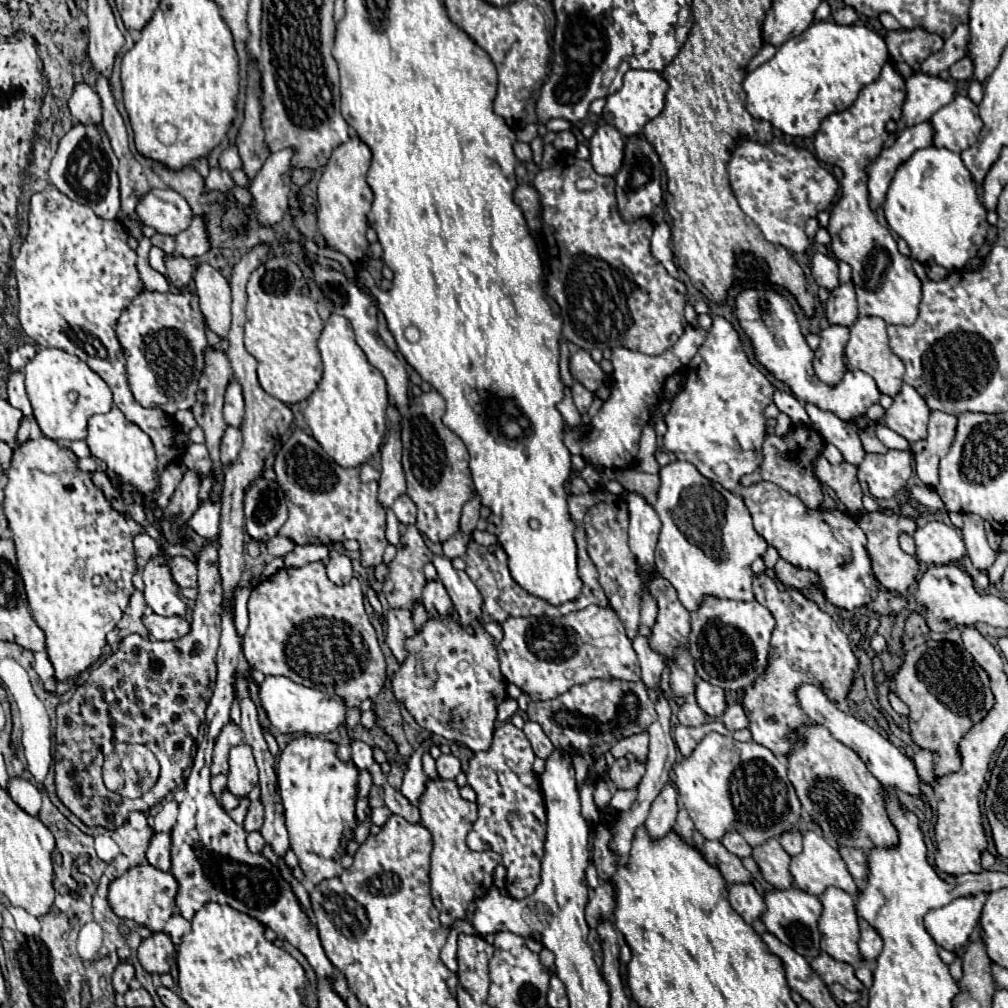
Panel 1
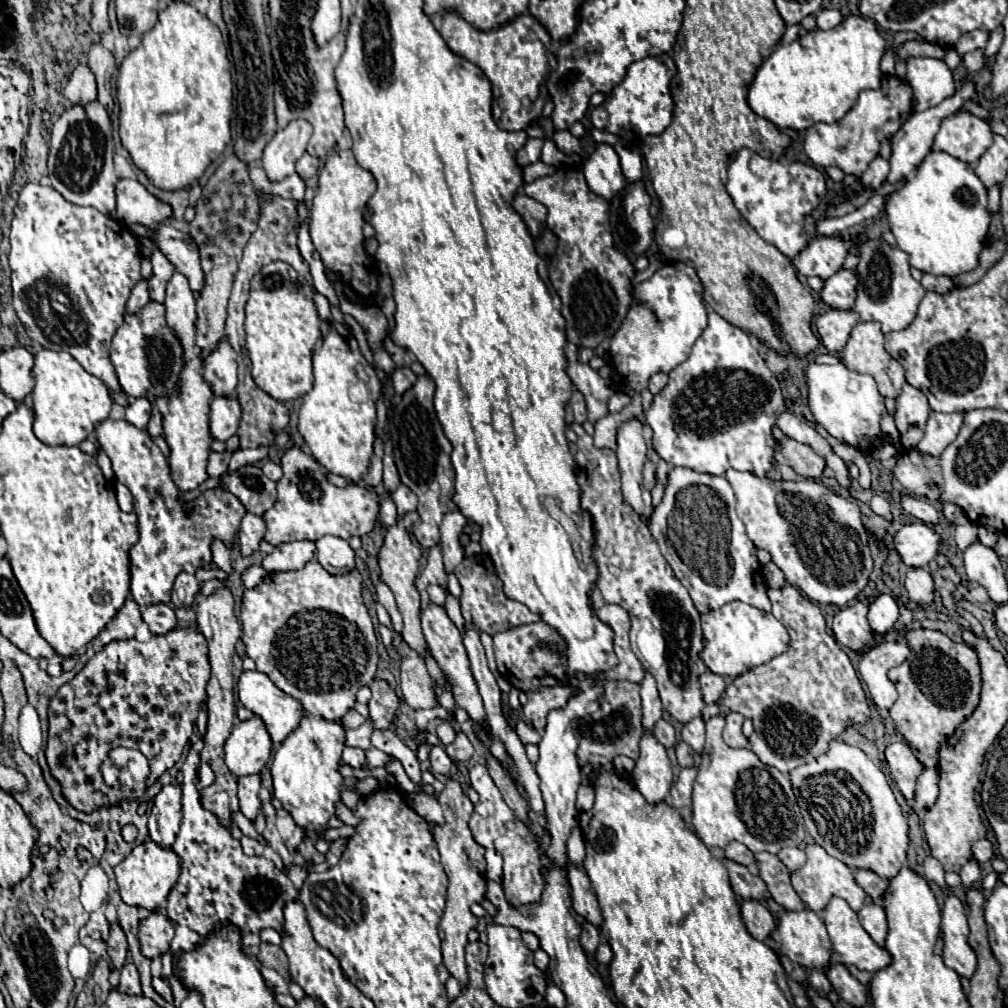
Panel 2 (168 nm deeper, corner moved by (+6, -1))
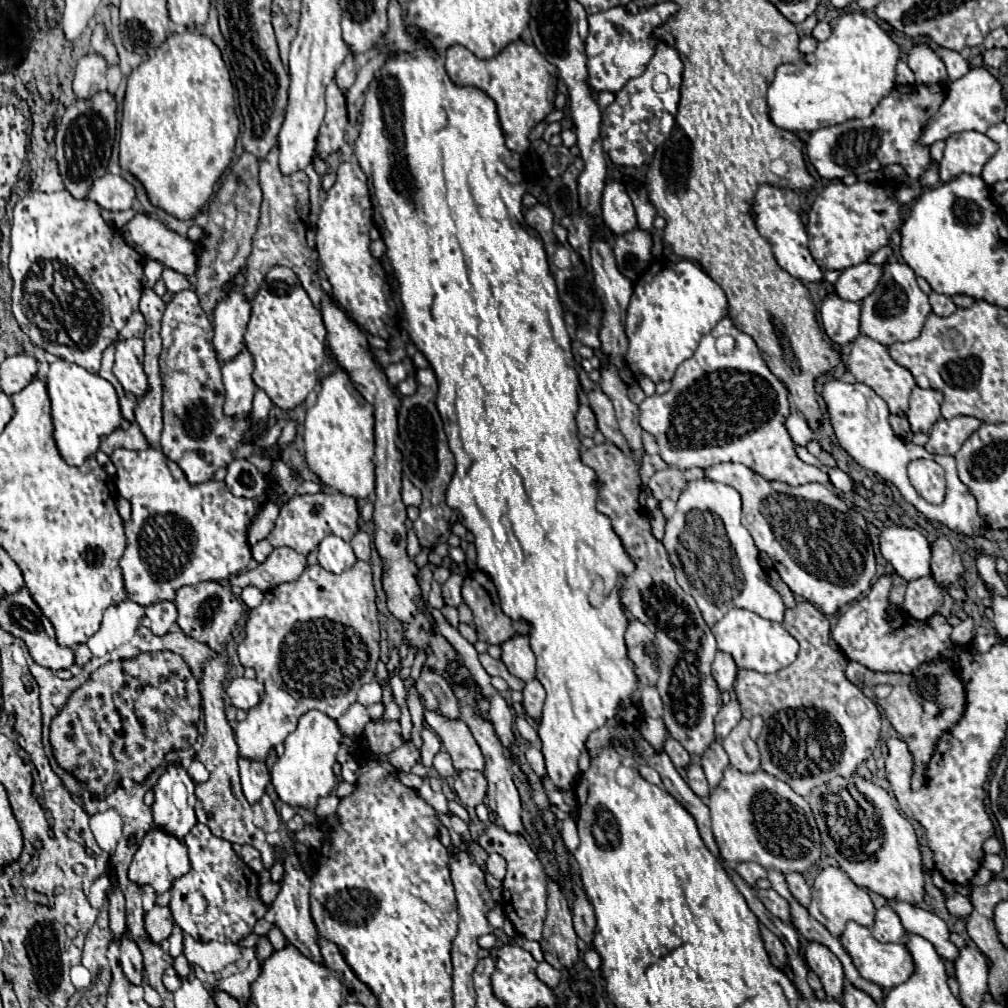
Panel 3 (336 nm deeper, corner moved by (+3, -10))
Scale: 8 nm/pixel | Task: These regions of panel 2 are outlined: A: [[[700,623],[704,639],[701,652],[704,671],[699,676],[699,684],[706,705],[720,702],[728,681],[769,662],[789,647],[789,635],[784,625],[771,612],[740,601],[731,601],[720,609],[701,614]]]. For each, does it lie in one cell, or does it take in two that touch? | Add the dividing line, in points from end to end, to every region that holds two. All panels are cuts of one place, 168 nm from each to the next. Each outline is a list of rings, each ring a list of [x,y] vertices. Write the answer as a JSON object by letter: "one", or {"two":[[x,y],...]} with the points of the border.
{"A":{"two":[[704,669],[713,671],[728,680]]}}

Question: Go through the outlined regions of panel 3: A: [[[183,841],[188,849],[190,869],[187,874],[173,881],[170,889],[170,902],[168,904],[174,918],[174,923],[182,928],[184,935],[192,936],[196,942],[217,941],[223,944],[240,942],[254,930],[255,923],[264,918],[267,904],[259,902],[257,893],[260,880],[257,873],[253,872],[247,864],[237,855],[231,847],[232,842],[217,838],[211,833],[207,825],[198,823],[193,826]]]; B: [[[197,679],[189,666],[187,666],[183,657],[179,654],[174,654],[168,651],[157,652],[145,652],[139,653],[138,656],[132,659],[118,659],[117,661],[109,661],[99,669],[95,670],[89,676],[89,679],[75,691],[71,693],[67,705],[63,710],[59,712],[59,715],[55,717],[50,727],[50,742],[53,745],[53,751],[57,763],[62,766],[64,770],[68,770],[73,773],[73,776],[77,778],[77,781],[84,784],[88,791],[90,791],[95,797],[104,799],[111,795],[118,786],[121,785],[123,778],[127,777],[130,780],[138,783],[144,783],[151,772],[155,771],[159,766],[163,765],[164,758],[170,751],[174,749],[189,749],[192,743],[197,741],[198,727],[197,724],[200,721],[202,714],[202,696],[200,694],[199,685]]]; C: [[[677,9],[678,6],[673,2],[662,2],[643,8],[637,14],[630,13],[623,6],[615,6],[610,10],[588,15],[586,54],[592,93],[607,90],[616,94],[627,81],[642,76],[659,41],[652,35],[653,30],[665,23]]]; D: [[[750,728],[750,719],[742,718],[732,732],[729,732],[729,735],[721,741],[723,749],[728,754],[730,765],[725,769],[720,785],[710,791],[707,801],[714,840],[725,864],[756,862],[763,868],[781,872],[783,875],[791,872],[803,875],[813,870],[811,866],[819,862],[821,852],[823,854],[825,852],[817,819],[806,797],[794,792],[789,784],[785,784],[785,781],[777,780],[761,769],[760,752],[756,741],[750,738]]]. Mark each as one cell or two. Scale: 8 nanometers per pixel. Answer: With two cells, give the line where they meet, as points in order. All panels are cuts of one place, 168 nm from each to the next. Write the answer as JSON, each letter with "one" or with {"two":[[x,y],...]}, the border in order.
{"A":"one","B":"one","C":"one","D":{"two":[[730,765],[743,772],[752,772],[760,769]]}}

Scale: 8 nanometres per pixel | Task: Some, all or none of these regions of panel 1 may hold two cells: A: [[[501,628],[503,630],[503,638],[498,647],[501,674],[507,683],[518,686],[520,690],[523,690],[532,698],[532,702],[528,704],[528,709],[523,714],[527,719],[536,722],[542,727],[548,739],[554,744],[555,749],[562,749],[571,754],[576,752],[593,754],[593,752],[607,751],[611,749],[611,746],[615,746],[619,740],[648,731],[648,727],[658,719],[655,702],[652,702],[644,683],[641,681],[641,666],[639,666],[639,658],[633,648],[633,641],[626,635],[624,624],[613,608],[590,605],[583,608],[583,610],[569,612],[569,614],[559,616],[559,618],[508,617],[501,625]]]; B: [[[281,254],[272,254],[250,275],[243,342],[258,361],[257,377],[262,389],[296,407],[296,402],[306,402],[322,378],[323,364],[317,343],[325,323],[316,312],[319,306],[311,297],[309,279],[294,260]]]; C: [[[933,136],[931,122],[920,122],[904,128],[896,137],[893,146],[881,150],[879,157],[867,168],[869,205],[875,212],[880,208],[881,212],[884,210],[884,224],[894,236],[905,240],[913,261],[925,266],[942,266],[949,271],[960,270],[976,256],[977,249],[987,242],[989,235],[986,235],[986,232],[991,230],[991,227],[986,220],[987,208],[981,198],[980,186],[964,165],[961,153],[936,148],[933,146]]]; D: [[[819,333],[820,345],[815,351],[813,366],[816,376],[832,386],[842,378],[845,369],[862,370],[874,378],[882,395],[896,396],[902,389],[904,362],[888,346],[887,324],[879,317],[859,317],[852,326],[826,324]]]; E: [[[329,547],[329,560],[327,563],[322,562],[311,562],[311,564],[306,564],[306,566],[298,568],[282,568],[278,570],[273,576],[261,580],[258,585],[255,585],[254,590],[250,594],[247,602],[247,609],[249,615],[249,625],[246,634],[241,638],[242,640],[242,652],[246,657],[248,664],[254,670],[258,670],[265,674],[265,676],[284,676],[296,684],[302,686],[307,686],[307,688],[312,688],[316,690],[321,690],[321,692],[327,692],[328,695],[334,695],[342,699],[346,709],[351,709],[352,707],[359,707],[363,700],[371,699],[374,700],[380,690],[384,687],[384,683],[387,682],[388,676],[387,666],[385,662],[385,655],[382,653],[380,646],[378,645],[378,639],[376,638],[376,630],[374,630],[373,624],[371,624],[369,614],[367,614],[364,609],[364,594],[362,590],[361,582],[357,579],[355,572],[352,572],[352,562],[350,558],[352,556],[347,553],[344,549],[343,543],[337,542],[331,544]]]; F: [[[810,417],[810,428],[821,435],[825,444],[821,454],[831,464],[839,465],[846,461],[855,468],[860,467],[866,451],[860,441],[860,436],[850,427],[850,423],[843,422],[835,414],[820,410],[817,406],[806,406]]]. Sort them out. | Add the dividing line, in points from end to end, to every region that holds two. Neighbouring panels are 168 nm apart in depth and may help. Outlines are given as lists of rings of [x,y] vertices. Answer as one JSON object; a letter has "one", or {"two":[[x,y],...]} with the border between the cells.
{"A":{"two":[[640,681],[618,678],[594,678],[584,683],[573,685],[555,697],[532,701]]},"B":"one","C":{"two":[[932,146],[929,145],[918,149],[893,173],[881,208]]},"D":{"two":[[849,327],[844,349],[846,367]]},"E":{"two":[[325,563],[327,577],[336,584],[346,583],[354,574]]},"F":{"two":[[825,442],[831,443],[845,460]]}}

